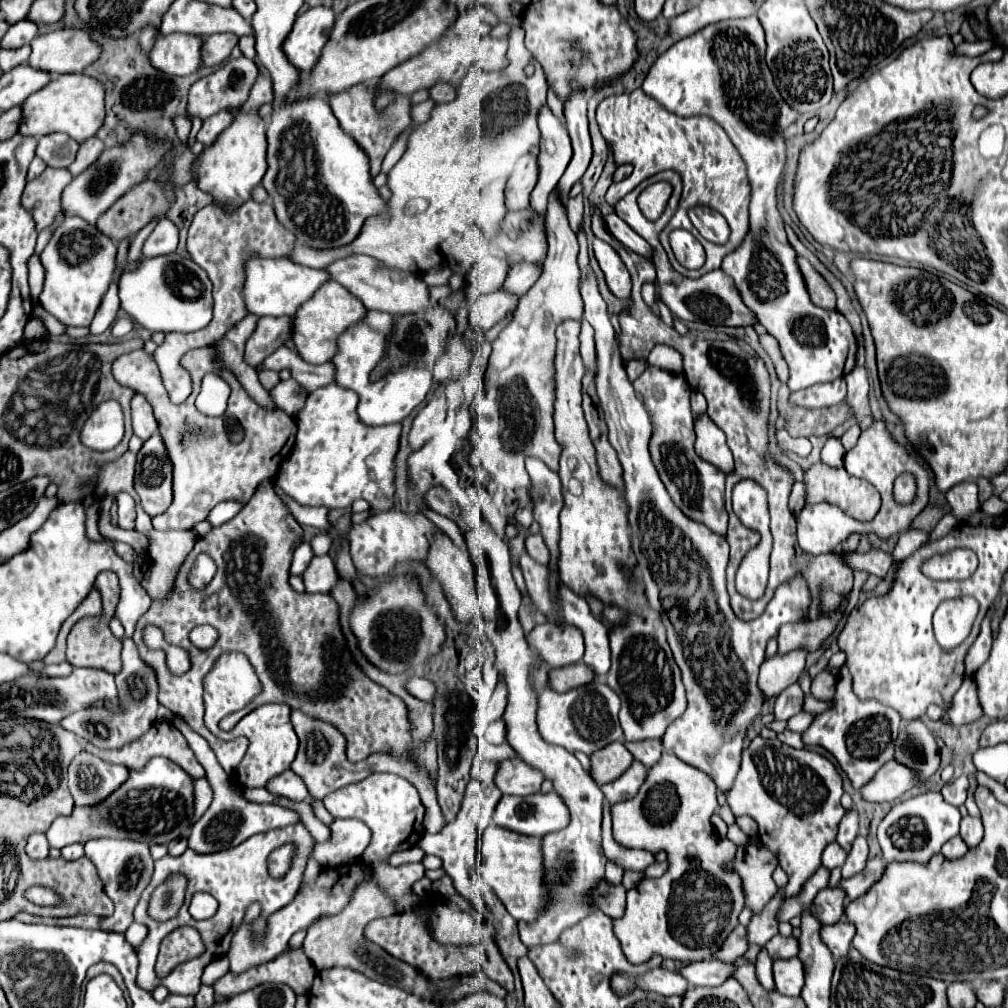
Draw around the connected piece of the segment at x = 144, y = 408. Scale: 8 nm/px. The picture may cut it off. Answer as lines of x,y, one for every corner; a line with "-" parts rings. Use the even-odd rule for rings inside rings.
133,395
131,399
131,425
133,433
141,439
149,439
157,431
155,417
151,415
151,405
143,399
143,395

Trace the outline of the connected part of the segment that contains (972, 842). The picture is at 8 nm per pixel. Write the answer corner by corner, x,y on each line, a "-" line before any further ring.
963,817
961,823
961,839
967,843
967,847
977,847
983,839
983,823
975,817

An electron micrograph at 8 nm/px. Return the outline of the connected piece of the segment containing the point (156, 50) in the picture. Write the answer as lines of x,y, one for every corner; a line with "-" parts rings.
171,33
157,35
149,63
167,75
191,75
201,65
201,37

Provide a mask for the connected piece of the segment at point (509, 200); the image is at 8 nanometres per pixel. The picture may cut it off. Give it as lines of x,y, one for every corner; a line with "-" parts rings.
525,155
515,165
507,187
505,187
505,207
507,211
521,211
529,207
529,195
537,183
537,163
535,155

